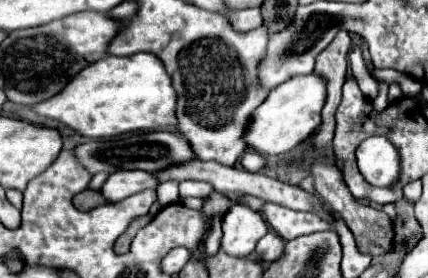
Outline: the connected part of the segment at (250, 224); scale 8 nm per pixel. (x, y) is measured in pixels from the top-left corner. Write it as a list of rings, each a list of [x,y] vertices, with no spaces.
[[[238,203],[230,207],[230,211],[222,219],[222,243],[220,247],[234,257],[246,257],[254,253],[258,239],[262,239],[268,231],[266,221],[258,211]]]

